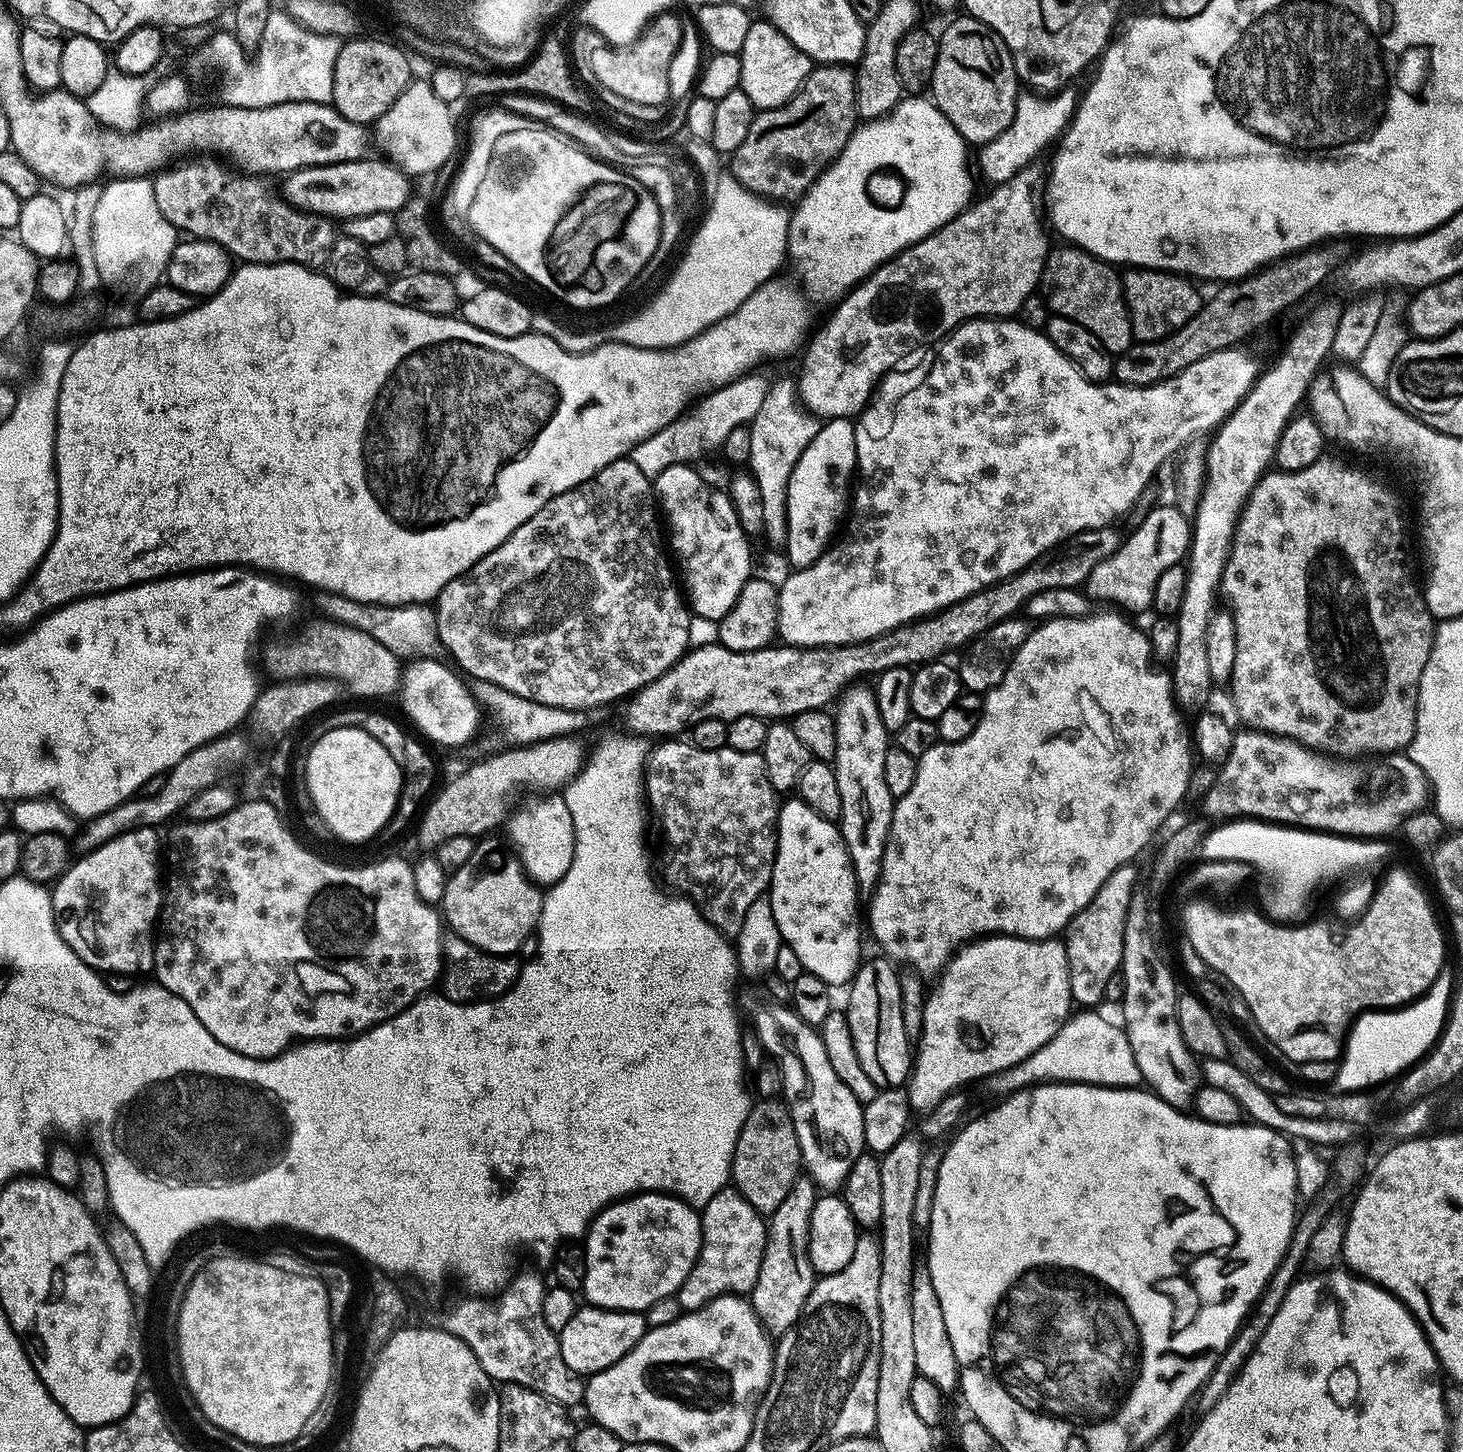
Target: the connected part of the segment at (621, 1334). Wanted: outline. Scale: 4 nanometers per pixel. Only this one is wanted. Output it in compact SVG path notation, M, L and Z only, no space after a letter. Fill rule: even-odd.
M595 1306L577 1307L574 1318L559 1332L562 1358L570 1370L587 1378L594 1372L601 1372L618 1362L644 1337L645 1317L639 1312L619 1312L613 1308Z

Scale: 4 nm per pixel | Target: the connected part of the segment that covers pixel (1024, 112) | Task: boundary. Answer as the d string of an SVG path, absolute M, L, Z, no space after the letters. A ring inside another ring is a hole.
M1061 87L1055 94L1041 94L1036 90L1021 91L1016 100L1016 113L1014 122L998 138L994 138L989 144L979 149L980 164L984 167L986 175L992 179L993 185L1005 184L1018 170L1022 170L1027 164L1033 163L1036 156L1056 135L1063 133L1072 123L1076 115L1078 92L1072 88Z

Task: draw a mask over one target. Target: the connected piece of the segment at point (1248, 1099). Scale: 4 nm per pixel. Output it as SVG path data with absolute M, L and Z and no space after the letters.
M1205 1059L1202 1064L1202 1080L1205 1085L1210 1087L1221 1088L1226 1090L1232 1098L1240 1103L1243 1111L1251 1117L1253 1121L1267 1128L1272 1128L1291 1139L1304 1138L1308 1139L1313 1146L1319 1144L1334 1144L1333 1146L1343 1146L1353 1139L1353 1125L1346 1122L1336 1121L1329 1118L1298 1118L1294 1114L1282 1114L1282 1110L1278 1110L1276 1105L1276 1096L1271 1092L1267 1092L1260 1085L1259 1079L1250 1074L1242 1074L1242 1070L1238 1070L1238 1066L1233 1064L1231 1059L1222 1060Z

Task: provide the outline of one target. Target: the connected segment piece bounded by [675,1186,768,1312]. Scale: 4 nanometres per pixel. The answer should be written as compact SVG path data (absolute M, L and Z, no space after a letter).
M729 1186L723 1188L718 1194L714 1194L714 1198L710 1198L710 1202L706 1202L706 1206L700 1212L700 1229L702 1230L702 1242L700 1243L700 1253L694 1262L694 1266L690 1270L690 1274L686 1278L686 1282L682 1282L682 1286L676 1292L676 1300L680 1303L681 1309L684 1312L693 1312L703 1306L709 1304L714 1298L719 1296L744 1296L751 1293L752 1287L758 1282L758 1270L762 1266L762 1258L764 1257L764 1247L766 1246L766 1238L768 1237L768 1229L766 1227L766 1220L761 1213L754 1210L754 1206L750 1206L750 1202L746 1202L746 1198L742 1198L742 1194L737 1192L735 1187Z

